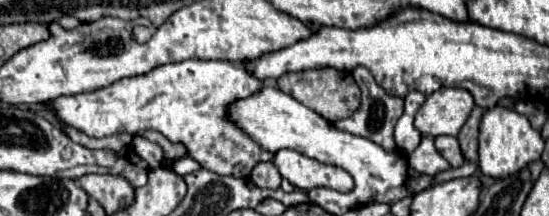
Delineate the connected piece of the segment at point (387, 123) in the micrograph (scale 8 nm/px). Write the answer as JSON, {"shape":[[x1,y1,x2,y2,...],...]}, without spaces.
{"shape":[[365,67,353,69,353,77,355,77,357,87,361,89,361,107,359,107,359,111,355,111,351,117,335,121,335,127,341,129,341,131,347,131,347,133,365,137,365,139,377,143,379,147,383,147,385,151,395,153,395,151,397,151,397,145,395,145,395,139,393,139,393,129,395,129,397,119,401,117,403,99,385,93,383,87,379,87,379,85,375,83,375,79,367,79,369,75,367,75,367,69,365,69]]}

